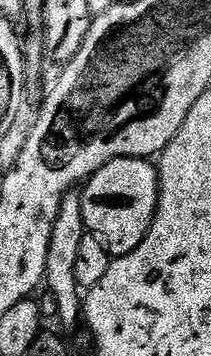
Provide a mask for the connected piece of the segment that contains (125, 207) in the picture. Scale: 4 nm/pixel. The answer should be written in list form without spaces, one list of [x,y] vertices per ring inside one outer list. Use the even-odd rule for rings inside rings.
[[[112,159],[94,173],[82,187],[82,217],[87,234],[98,237],[109,255],[119,257],[138,249],[156,216],[160,196],[160,172],[155,162],[146,159]]]

